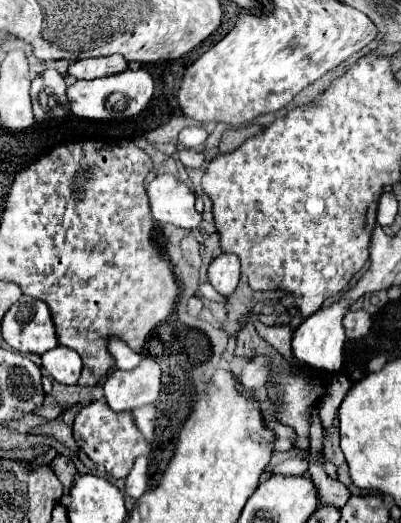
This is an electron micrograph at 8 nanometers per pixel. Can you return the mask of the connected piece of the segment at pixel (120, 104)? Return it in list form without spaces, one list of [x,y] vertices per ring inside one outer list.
[[[126,69],[124,73],[92,79],[92,81],[76,81],[68,87],[68,99],[72,105],[72,113],[84,119],[130,119],[138,115],[152,99],[154,81],[146,69]]]

